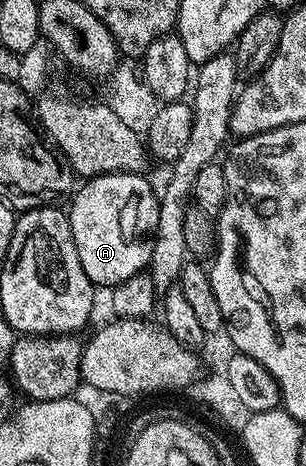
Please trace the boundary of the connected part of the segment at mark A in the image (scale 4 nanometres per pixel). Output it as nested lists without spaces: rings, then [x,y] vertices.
[[[140,173],[98,175],[71,196],[72,211],[67,212],[70,229],[74,233],[78,261],[82,261],[82,269],[86,269],[86,277],[90,277],[93,285],[113,288],[141,274],[151,264],[152,240],[160,220],[160,199],[144,177]]]

